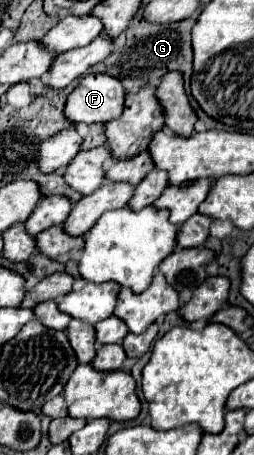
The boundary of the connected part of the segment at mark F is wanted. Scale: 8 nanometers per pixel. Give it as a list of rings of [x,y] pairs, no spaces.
[[[86,74],[68,94],[64,114],[74,124],[110,122],[124,110],[122,82],[108,74]]]

